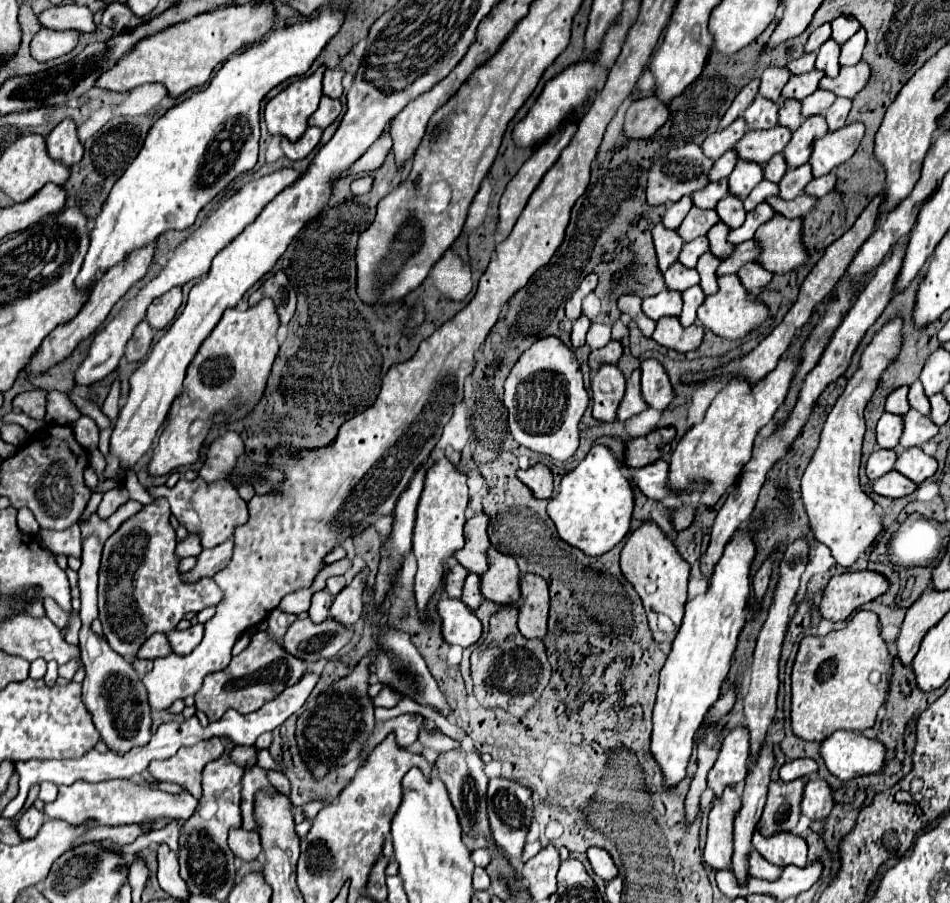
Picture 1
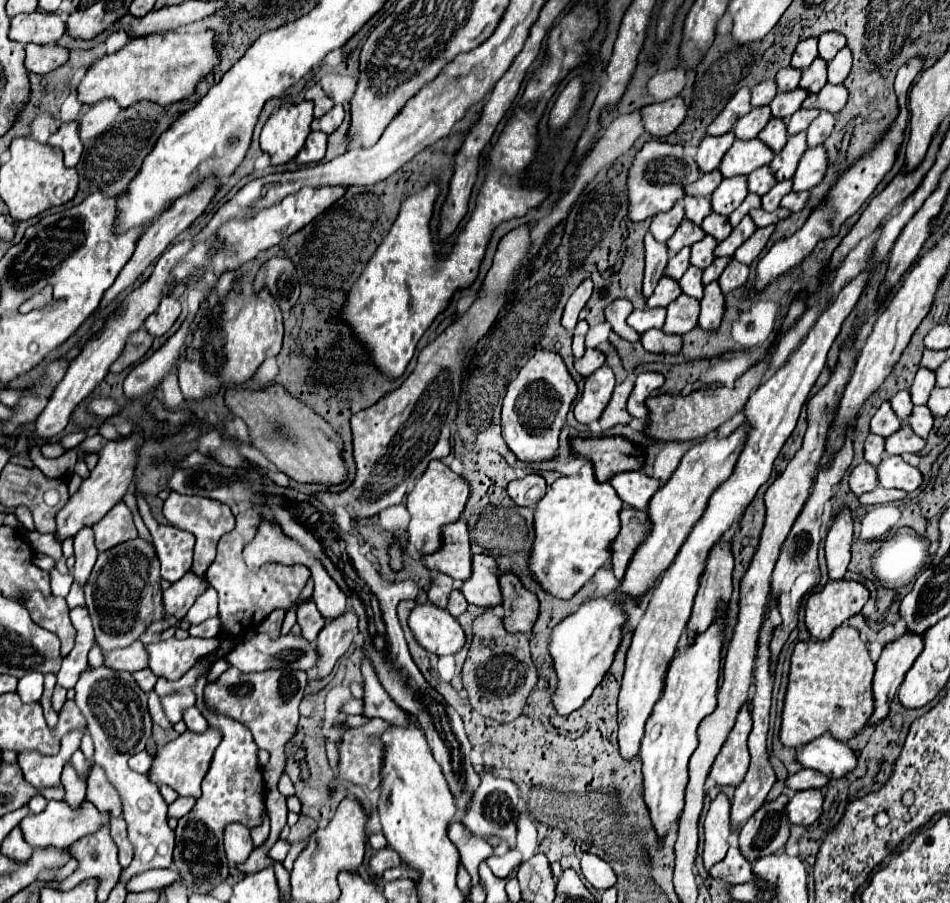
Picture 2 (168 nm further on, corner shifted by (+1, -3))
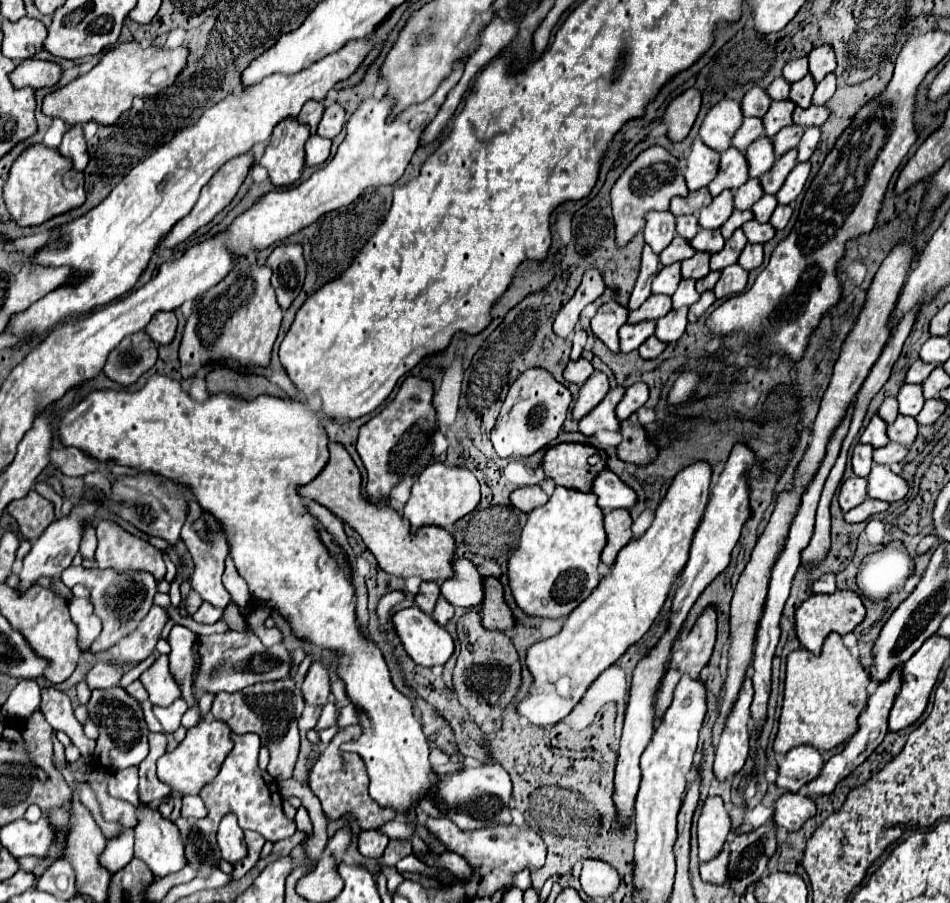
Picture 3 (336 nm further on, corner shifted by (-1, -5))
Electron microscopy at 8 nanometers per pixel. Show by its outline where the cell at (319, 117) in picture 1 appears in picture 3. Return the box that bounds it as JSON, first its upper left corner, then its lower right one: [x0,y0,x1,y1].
[317,103,345,139]

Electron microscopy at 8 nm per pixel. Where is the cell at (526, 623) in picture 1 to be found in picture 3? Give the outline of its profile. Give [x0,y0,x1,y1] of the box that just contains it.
[481,577,515,631]

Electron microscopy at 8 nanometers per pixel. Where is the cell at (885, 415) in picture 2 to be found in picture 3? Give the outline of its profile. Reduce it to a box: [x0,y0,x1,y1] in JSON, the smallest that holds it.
[859,415,889,449]

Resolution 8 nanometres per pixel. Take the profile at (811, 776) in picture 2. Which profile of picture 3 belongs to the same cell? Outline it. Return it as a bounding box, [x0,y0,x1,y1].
[807,669,901,795]

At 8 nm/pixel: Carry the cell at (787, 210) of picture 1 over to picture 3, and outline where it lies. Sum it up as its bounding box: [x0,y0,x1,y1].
[743,221,775,243]

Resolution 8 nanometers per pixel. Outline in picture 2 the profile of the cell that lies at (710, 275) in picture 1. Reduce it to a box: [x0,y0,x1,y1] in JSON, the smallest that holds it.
[679,265,703,299]

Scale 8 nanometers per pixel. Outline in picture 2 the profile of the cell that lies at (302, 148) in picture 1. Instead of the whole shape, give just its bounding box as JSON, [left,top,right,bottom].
[295,131,327,165]

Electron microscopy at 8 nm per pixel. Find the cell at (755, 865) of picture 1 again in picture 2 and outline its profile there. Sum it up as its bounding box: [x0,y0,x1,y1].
[709,833,755,885]

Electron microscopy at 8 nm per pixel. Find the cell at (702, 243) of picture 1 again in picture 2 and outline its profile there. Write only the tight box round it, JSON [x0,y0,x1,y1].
[665,247,691,279]

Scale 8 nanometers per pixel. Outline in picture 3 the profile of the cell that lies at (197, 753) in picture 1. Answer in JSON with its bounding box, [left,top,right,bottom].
[157,719,233,795]

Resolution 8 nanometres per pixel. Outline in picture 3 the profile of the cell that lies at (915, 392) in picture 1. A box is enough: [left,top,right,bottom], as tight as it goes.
[877,397,897,423]

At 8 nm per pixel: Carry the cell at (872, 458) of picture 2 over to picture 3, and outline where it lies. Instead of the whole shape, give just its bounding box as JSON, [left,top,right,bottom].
[851,445,873,477]

